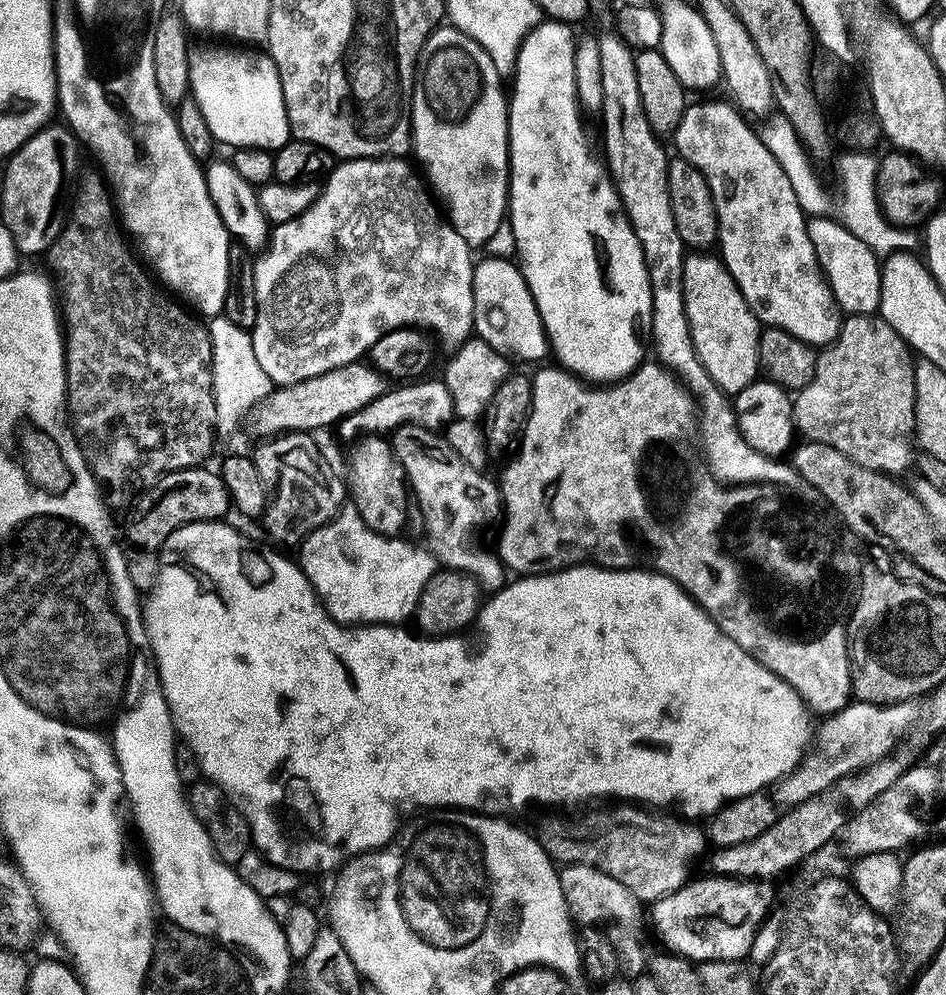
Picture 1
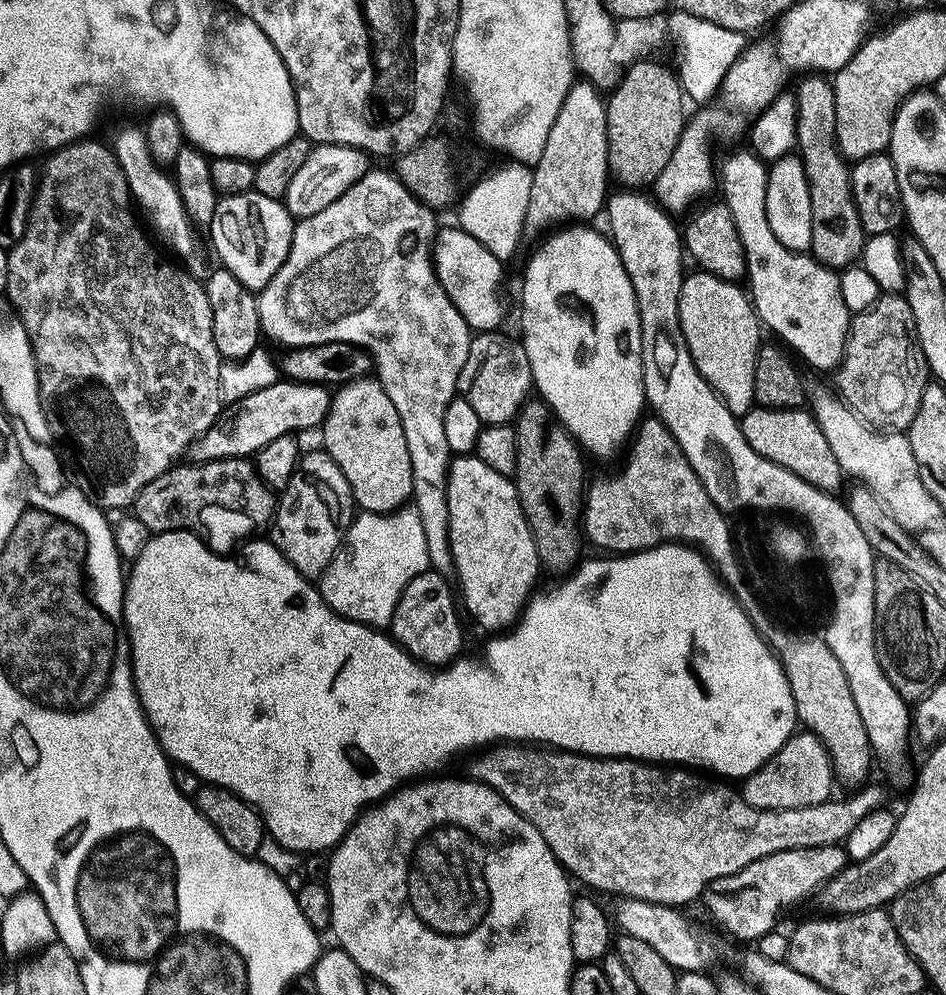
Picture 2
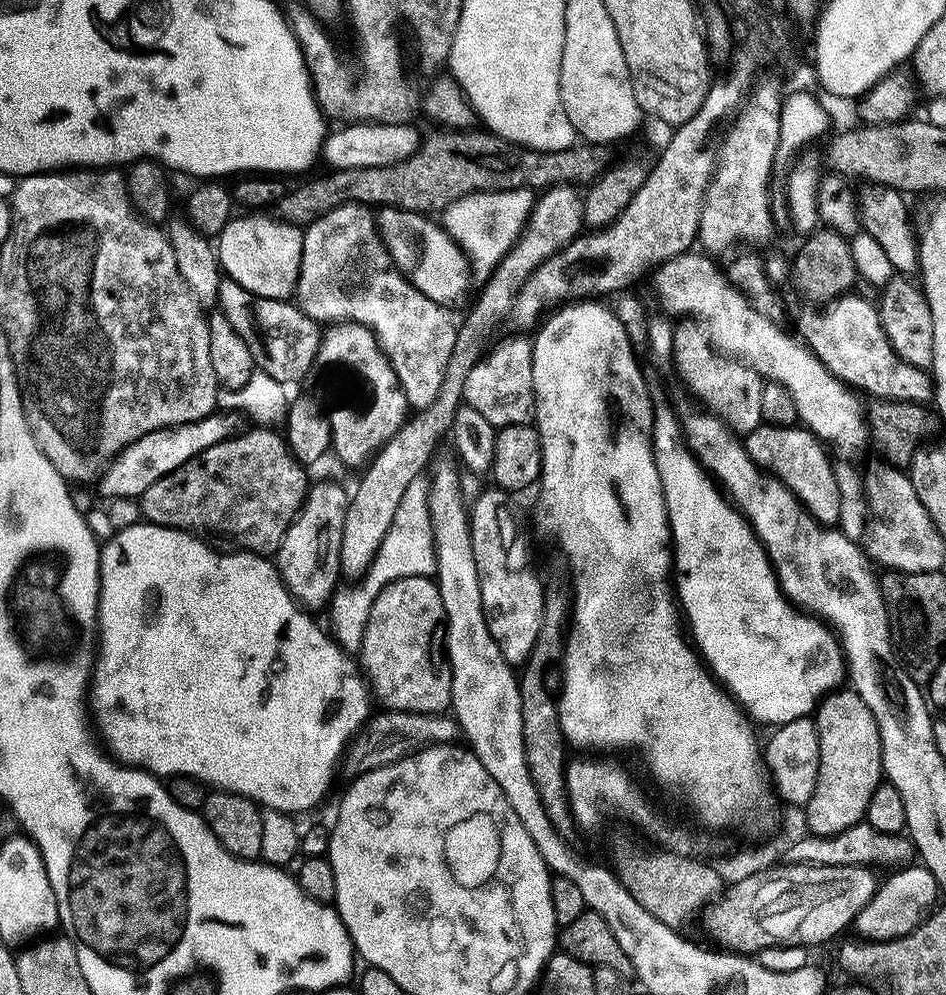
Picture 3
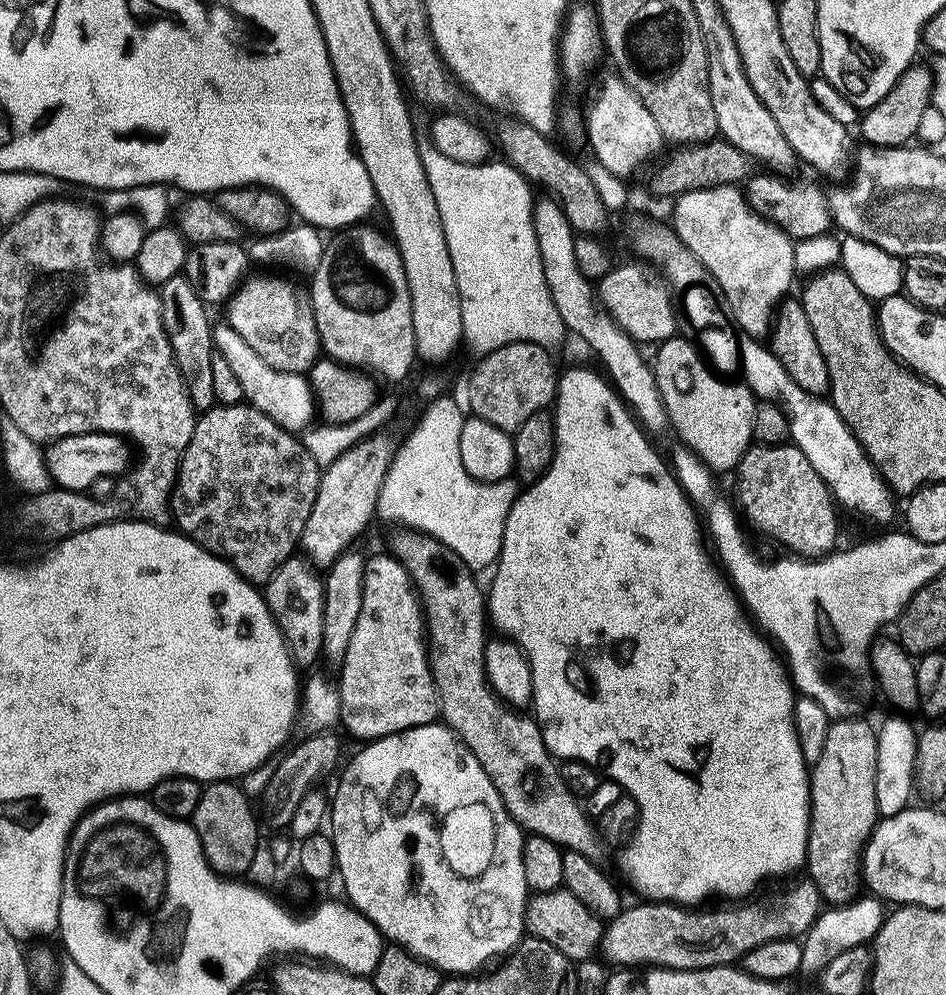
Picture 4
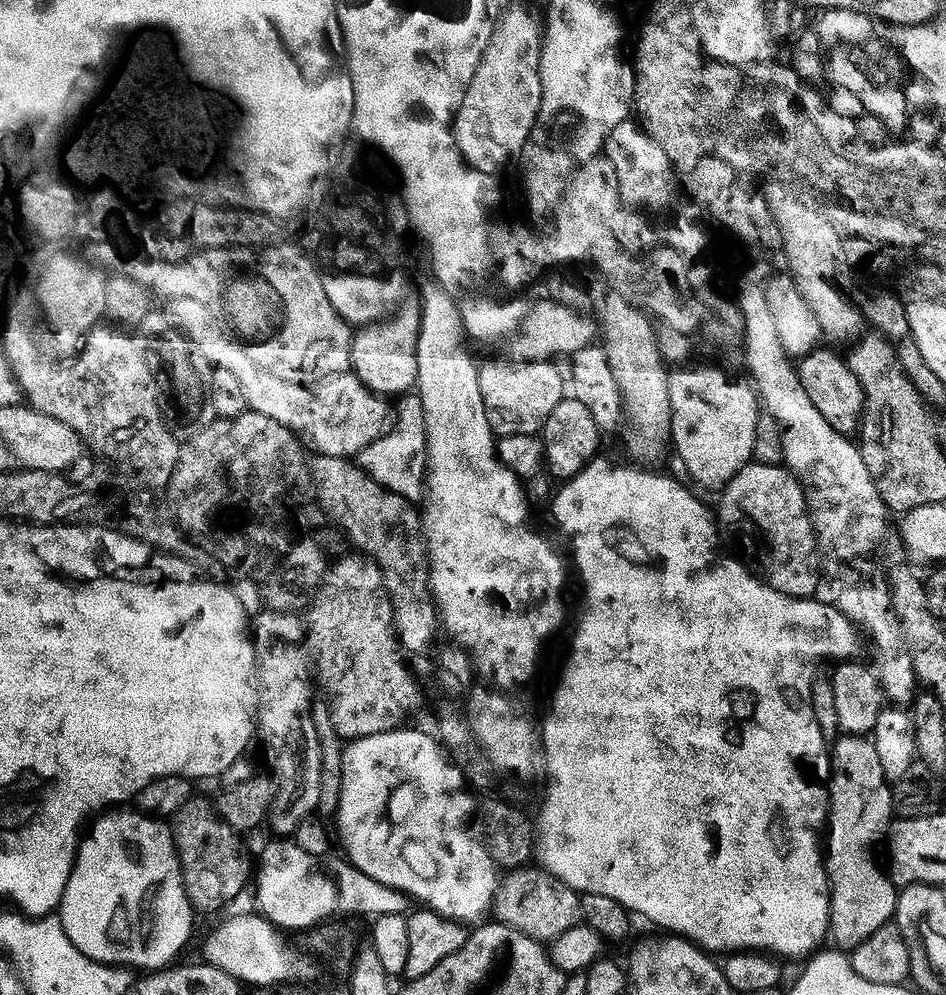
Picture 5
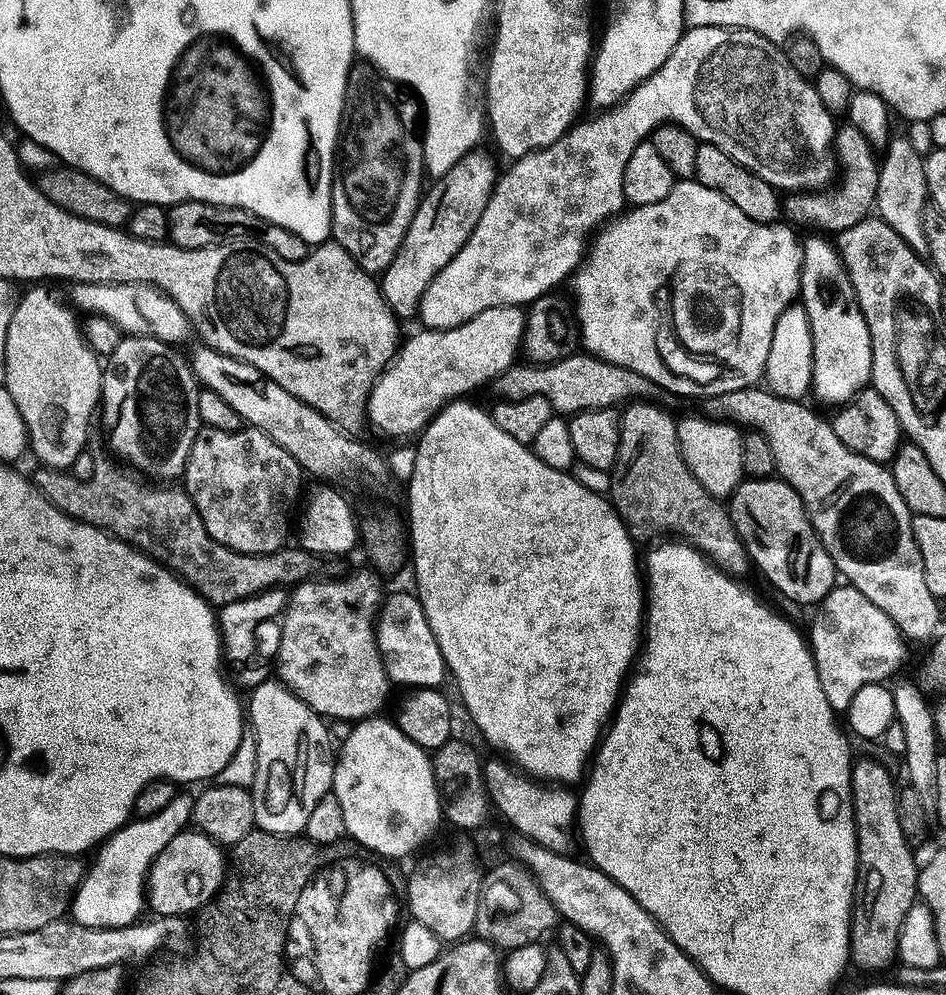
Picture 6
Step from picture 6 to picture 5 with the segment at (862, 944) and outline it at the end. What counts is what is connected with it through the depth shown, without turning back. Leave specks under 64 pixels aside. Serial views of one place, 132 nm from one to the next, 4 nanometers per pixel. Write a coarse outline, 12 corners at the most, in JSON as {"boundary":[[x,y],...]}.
{"boundary":[[875,742],[830,752],[830,940],[896,919],[894,788]]}

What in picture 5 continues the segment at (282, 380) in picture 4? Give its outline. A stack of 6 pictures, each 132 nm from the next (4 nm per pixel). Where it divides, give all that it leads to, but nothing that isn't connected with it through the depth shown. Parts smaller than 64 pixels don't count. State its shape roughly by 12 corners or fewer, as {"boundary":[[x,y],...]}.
{"boundary":[[177,299],[199,359],[230,370],[251,411],[319,455],[356,458],[385,434],[389,401],[356,375],[282,382],[206,302]]}

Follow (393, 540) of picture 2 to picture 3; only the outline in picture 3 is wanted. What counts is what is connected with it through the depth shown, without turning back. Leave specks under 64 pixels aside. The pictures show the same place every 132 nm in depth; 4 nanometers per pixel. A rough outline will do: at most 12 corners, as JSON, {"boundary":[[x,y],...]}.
{"boundary":[[427,493],[402,498],[364,579],[333,596],[330,632],[364,648],[372,608],[403,576],[435,575]]}

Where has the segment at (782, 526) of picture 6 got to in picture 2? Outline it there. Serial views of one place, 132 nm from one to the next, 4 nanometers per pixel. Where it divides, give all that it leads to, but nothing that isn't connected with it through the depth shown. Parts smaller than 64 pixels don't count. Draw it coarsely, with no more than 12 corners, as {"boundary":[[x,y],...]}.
{"boundary":[[757,406],[740,429],[762,458],[836,494],[844,472],[811,411]]}

